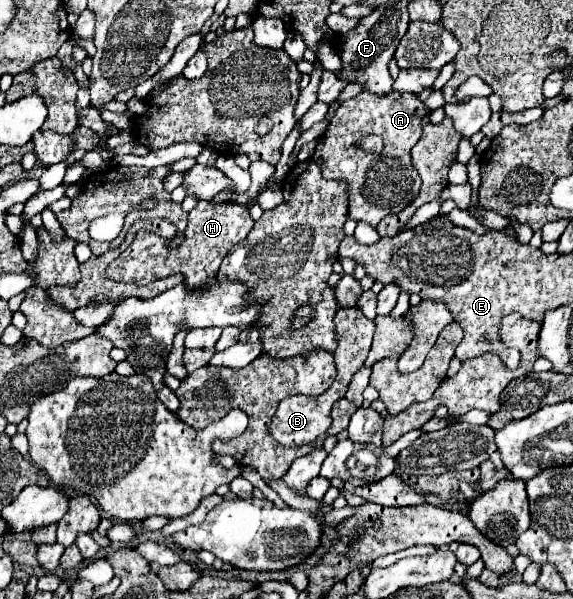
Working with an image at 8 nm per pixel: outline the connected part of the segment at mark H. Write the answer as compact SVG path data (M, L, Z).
M198 201L198 205L188 213L188 225L186 225L186 237L180 247L170 247L167 239L153 232L138 231L132 245L122 253L114 263L108 265L106 275L116 283L136 283L136 285L148 285L150 281L156 281L160 277L168 277L172 273L182 273L184 283L192 289L204 285L208 279L214 279L218 273L218 267L222 259L228 255L228 251L240 243L250 229L254 227L254 221L246 207L236 205L232 201L228 203L210 203L210 201Z

